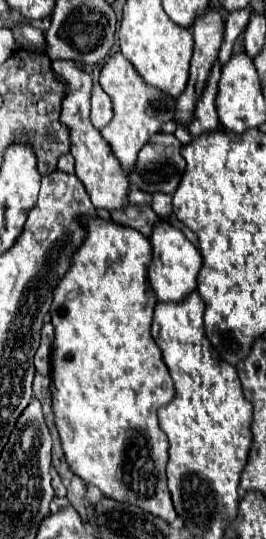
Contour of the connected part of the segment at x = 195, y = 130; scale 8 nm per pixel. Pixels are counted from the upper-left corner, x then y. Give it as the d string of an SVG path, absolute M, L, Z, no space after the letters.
M217 61L211 67L211 75L207 77L207 87L205 87L203 95L199 97L199 103L195 105L195 113L189 123L191 137L199 137L205 131L219 129L219 119L217 119L217 111L215 111L215 95L217 95L219 75L221 75L221 65Z

